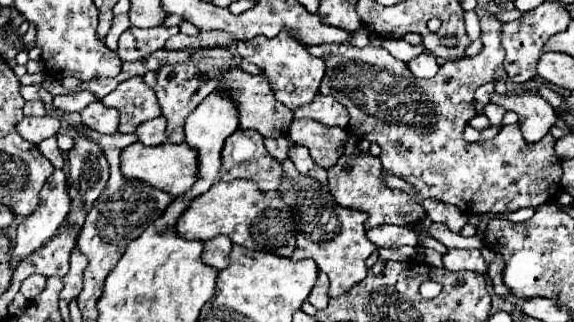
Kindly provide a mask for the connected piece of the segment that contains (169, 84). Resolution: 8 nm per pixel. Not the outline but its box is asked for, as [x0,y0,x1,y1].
[157,49,237,143]

